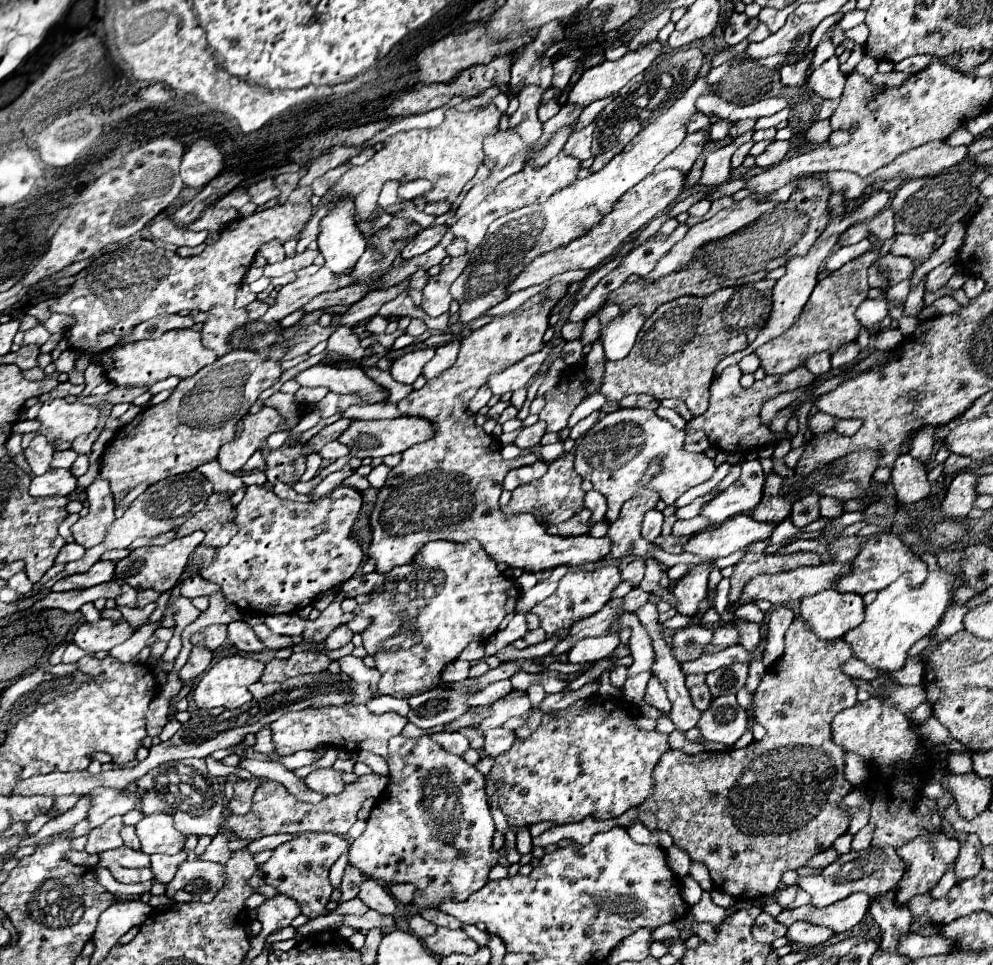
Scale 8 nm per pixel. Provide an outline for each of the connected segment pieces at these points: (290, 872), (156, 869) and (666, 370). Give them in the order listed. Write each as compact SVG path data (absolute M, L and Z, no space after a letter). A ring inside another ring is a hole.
M331 832L301 834L295 840L275 848L273 856L265 864L261 864L255 870L255 874L249 878L249 886L257 888L269 884L277 888L279 894L293 898L305 916L325 916L329 914L327 902L333 891L329 882L329 868L343 854L345 848L349 848L349 842L339 834L331 834Z
M179 852L179 854L173 854L173 856L167 856L167 854L153 854L151 856L151 870L155 874L157 880L161 880L163 884L167 884L169 880L175 878L175 872L177 868L187 860L187 854L185 852Z
M765 278L739 288L723 288L703 298L681 296L659 306L645 320L631 354L619 362L605 362L603 396L609 402L619 402L629 394L651 394L657 400L679 398L693 416L701 416L709 406L709 386L717 362L747 348L767 322L773 306L773 286L775 280Z

